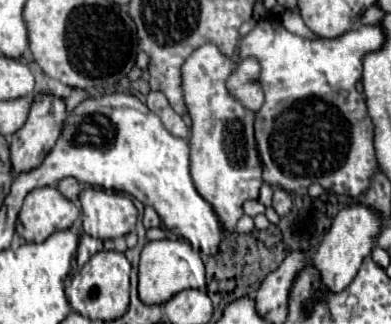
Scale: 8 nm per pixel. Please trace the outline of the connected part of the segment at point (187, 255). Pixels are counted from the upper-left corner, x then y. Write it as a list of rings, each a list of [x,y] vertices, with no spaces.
[[[157,240],[147,242],[141,250],[138,267],[138,295],[143,304],[165,304],[181,290],[199,288],[205,290],[205,268],[197,252],[191,250],[187,240]]]

